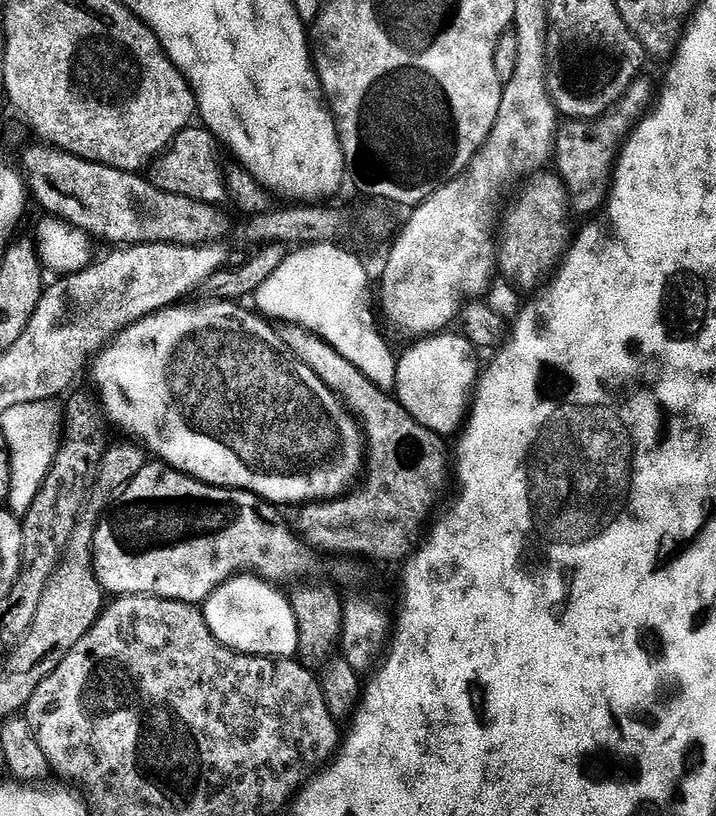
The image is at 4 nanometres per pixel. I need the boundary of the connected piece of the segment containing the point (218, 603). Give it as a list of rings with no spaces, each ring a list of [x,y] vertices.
[[[235,574],[217,585],[202,605],[206,626],[227,648],[247,656],[292,658],[299,650],[299,628],[289,597],[259,575]]]

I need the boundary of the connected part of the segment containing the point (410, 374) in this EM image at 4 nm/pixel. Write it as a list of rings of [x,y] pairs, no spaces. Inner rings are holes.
[[[445,330],[437,334],[417,339],[404,354],[397,359],[397,380],[394,394],[407,413],[420,425],[426,426],[436,435],[449,437],[455,435],[463,425],[470,402],[470,393],[475,387],[480,366],[476,364],[477,351],[473,344],[460,332]]]

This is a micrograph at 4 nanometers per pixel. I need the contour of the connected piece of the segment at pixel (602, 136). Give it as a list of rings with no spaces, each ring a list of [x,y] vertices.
[[[645,78],[634,80],[624,92],[619,102],[603,116],[596,117],[595,124],[576,124],[576,128],[568,128],[564,136],[556,136],[560,140],[560,164],[555,168],[570,197],[573,209],[592,214],[603,205],[610,187],[610,169],[614,157],[622,141],[632,131],[634,125],[643,117],[651,105],[654,88]]]

